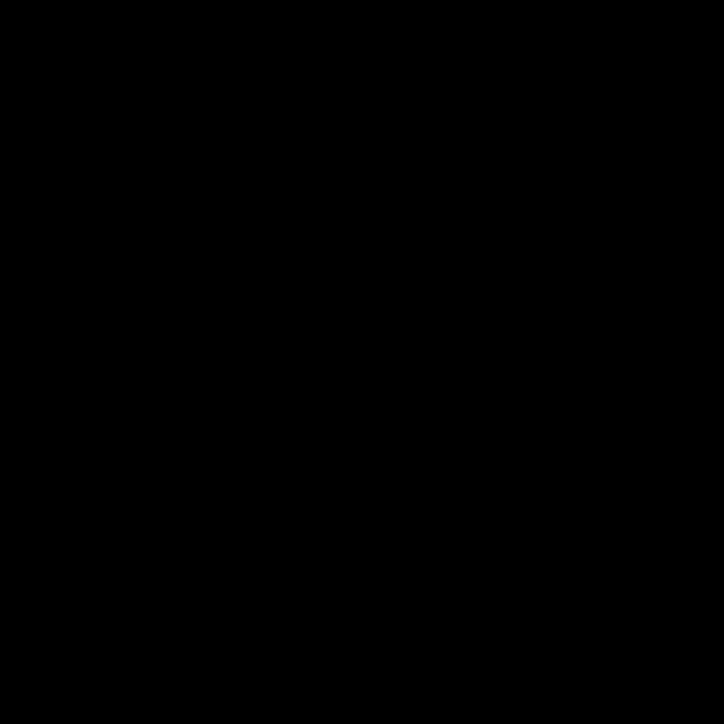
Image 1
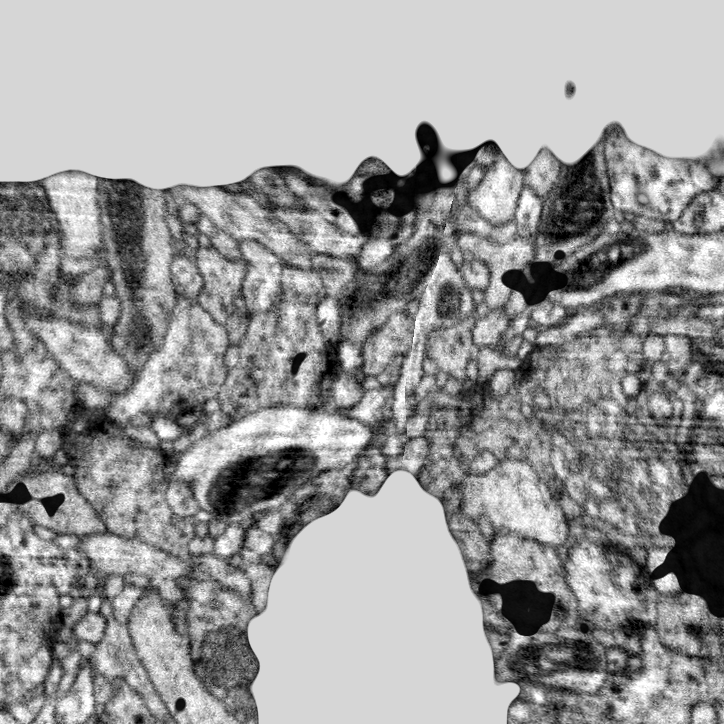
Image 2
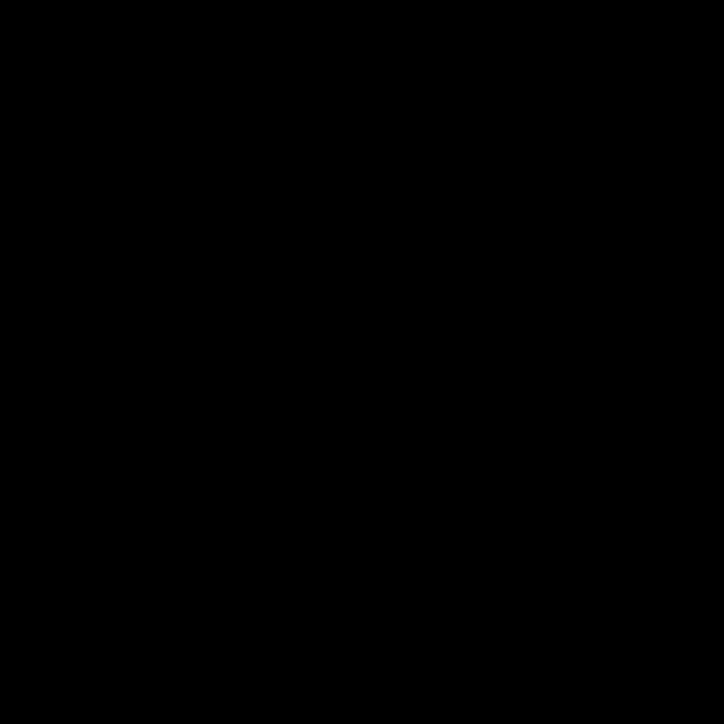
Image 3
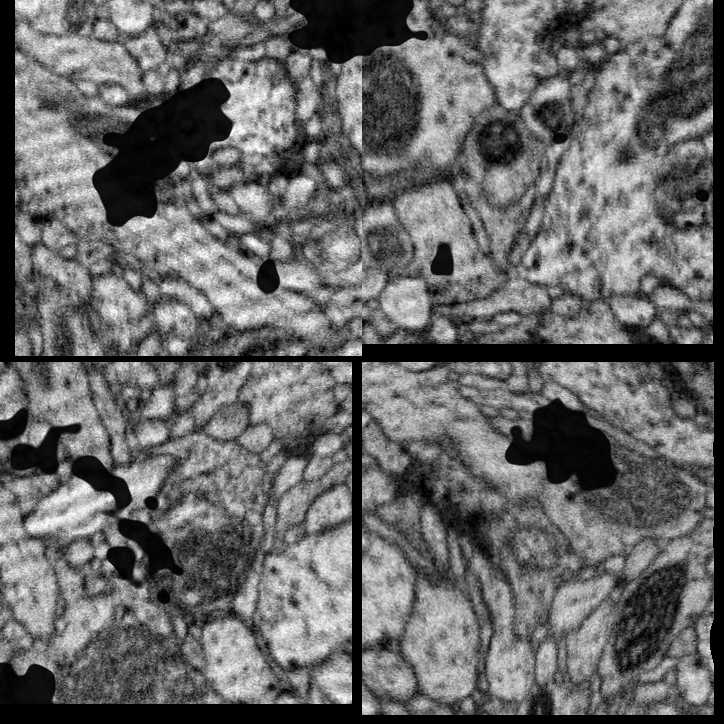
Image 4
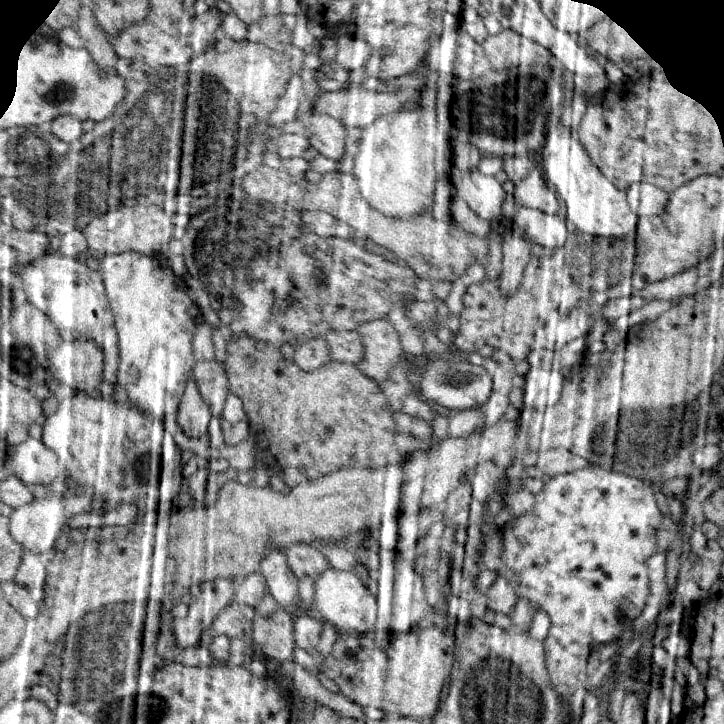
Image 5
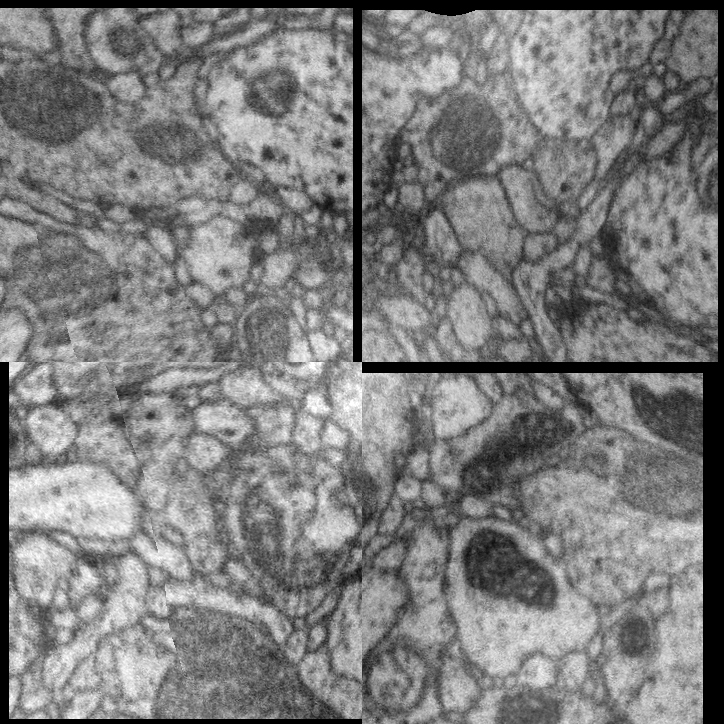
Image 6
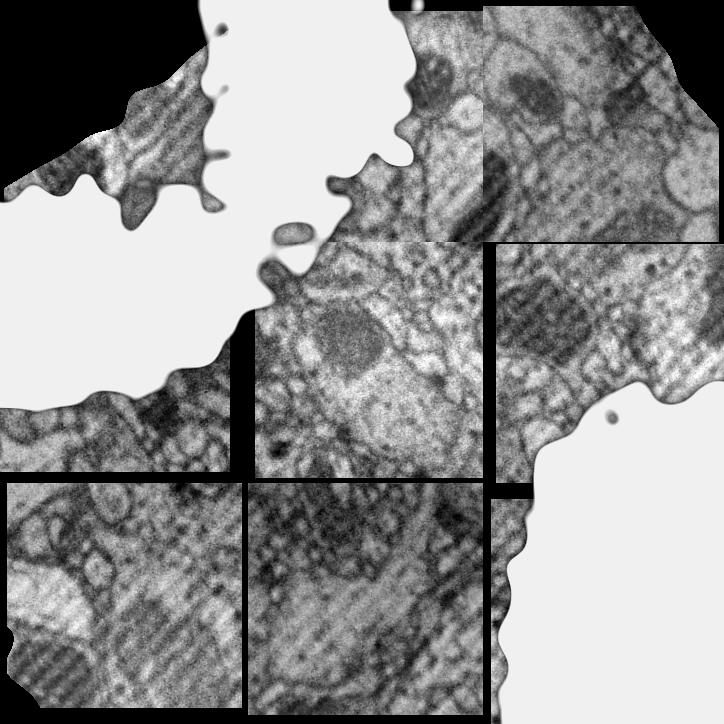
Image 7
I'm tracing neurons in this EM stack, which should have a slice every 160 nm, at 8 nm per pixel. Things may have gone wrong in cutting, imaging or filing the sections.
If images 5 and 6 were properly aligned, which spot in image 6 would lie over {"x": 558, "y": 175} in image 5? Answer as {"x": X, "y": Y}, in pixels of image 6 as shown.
{"x": 18, "y": 365}

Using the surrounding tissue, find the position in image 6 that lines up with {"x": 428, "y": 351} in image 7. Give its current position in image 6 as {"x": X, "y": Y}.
{"x": 410, "y": 469}

